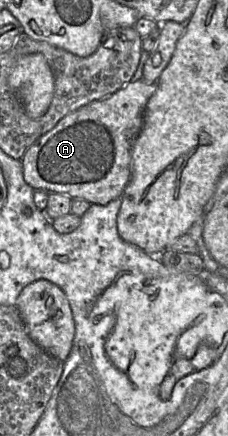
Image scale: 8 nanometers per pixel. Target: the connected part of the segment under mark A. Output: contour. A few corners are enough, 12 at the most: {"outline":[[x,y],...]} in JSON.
{"outline":[[156,83],[67,114],[20,159],[34,190],[121,197]]}

